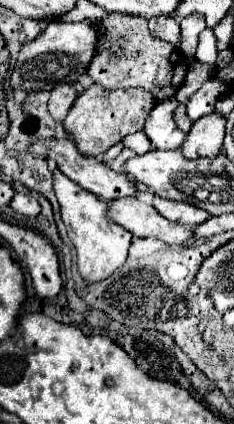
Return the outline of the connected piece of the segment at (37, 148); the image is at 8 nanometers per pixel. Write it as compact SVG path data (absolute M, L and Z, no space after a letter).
M43 140L43 142L37 142L33 144L31 148L33 154L37 156L45 156L45 158L51 158L57 162L59 170L71 178L73 182L77 182L81 188L93 192L95 196L99 196L101 200L105 202L113 202L117 198L125 198L125 196L135 196L137 194L137 184L133 180L129 180L123 172L115 172L111 170L107 164L99 162L95 156L85 156L77 150L77 146L69 140Z

